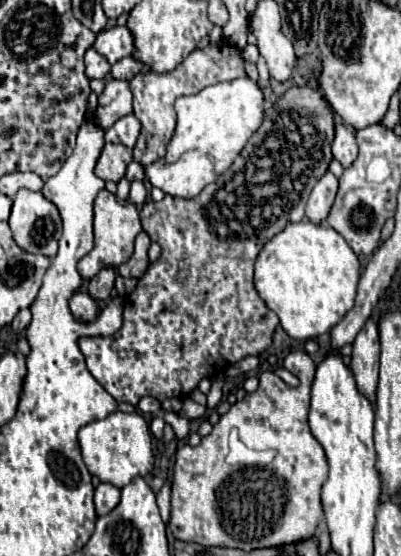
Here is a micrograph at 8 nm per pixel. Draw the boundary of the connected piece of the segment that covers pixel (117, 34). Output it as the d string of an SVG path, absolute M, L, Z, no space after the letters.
M126 25L104 29L96 37L94 49L98 49L98 53L102 53L110 65L114 65L122 57L128 57L134 53L134 37Z

